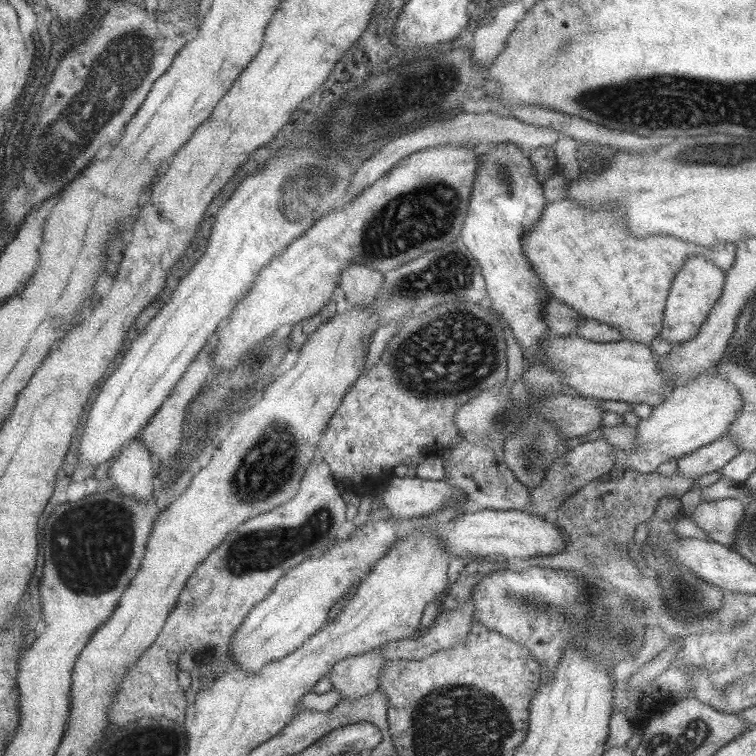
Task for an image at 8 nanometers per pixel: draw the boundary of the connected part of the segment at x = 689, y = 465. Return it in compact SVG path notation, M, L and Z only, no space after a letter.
M723 435L676 459L676 470L681 476L698 478L703 474L719 470L738 454L736 444L728 436Z

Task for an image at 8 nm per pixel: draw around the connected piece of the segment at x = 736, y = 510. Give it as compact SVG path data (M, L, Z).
M735 498L716 499L715 501L701 501L697 507L690 512L690 519L700 528L706 538L719 544L732 548L732 538L738 529L744 511L744 501Z

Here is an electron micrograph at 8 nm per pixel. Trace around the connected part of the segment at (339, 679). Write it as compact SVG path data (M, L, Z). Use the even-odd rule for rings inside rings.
M377 648L358 655L348 656L346 659L341 660L341 662L334 664L329 678L334 688L339 692L339 700L355 701L359 697L364 697L365 694L373 692L378 688L380 668L389 659L382 656L380 649Z

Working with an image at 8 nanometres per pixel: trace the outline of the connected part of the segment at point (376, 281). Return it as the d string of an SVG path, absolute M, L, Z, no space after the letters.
M348 264L341 281L346 302L360 308L369 307L378 294L382 280L383 275L379 270L360 264Z

